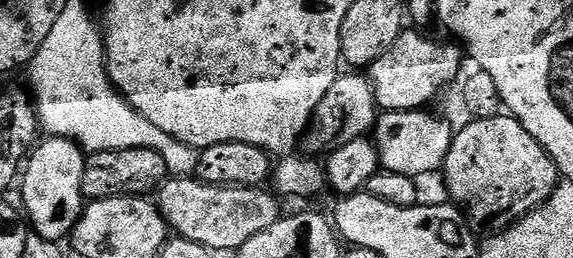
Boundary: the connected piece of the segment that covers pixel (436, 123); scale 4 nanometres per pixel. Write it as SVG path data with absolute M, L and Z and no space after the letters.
M423 109L384 112L375 122L373 140L379 149L379 164L388 173L422 179L426 173L438 174L449 155L453 128L447 121Z

